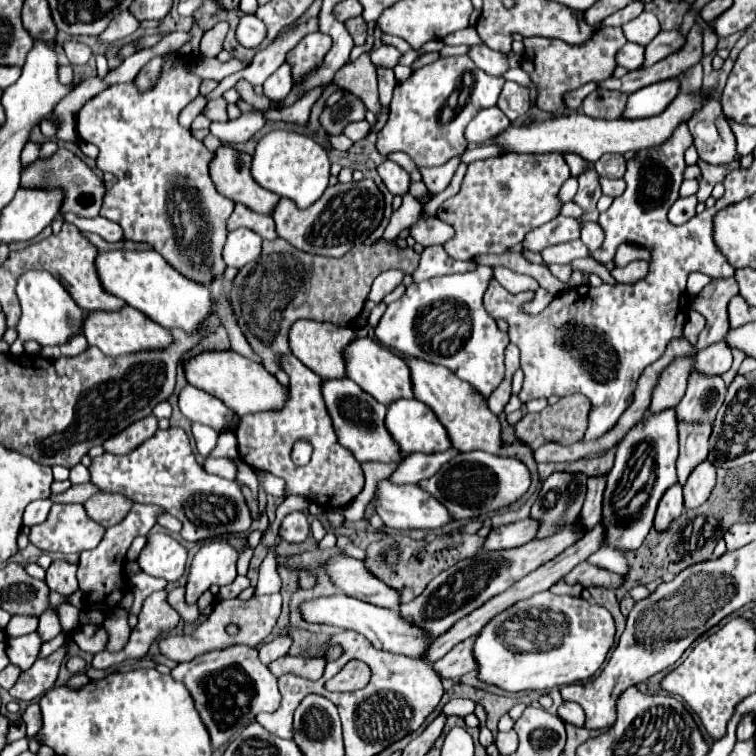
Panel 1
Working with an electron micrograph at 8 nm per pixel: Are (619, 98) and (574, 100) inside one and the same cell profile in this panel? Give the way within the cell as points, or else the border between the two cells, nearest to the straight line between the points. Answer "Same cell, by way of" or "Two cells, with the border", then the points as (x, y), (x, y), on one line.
Two cells, with the border (579, 111), (583, 99), (587, 95), (589, 95), (589, 93), (595, 91), (597, 87)

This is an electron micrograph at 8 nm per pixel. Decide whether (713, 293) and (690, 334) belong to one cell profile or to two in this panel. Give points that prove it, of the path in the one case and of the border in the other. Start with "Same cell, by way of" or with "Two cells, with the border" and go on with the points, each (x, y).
Two cells, with the border (689, 309), (701, 313), (701, 315), (703, 315), (706, 321), (704, 329), (700, 332), (700, 335), (698, 336), (697, 344)

